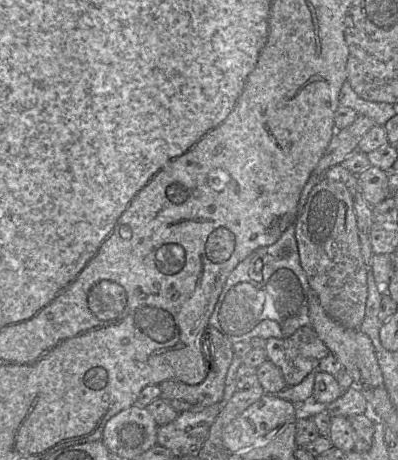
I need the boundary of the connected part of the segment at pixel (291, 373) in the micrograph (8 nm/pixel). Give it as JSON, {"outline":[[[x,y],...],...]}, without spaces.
{"outline":[[[310,325],[298,328],[288,338],[267,339],[264,350],[267,360],[280,369],[287,387],[301,383],[330,354]]]}

